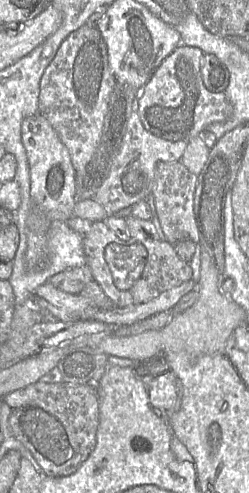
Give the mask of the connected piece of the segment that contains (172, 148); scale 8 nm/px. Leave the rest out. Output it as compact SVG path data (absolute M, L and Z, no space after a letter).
M136 110L129 117L127 129L120 150L112 164L109 175L98 189L94 199L109 215L115 215L122 209L132 207L142 200L147 200L152 215L151 221L159 235L160 241L165 242L154 198L151 196L155 180L155 171L160 162L180 161L189 141L168 141L155 136L146 130Z

